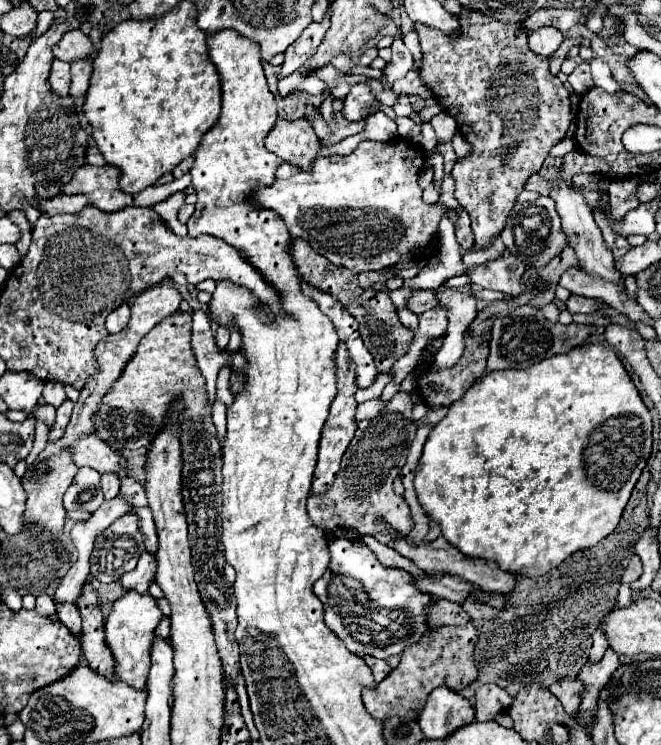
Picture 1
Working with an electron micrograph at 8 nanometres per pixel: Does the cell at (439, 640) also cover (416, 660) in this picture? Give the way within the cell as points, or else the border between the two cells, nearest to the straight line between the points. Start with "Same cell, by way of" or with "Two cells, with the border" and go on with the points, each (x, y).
Same cell, by way of (431, 656)

